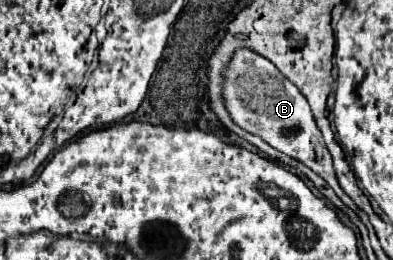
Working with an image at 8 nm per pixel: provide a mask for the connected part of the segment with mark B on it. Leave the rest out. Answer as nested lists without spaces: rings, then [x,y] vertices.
[[[236,50],[236,54],[230,60],[230,66],[224,72],[224,98],[226,108],[232,116],[232,120],[244,128],[246,132],[260,136],[264,142],[268,142],[272,148],[280,150],[282,154],[300,160],[310,170],[314,170],[318,176],[326,180],[326,184],[336,192],[336,196],[352,208],[364,224],[368,224],[368,216],[354,206],[354,202],[344,194],[344,190],[338,186],[338,180],[334,176],[332,168],[332,156],[324,144],[322,132],[318,130],[310,106],[306,98],[300,94],[300,90],[264,56],[252,52],[252,50]]]

